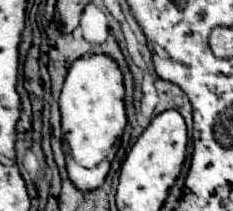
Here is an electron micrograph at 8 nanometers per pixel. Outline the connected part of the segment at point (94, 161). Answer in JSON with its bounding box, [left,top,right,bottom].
[60,54,126,190]

